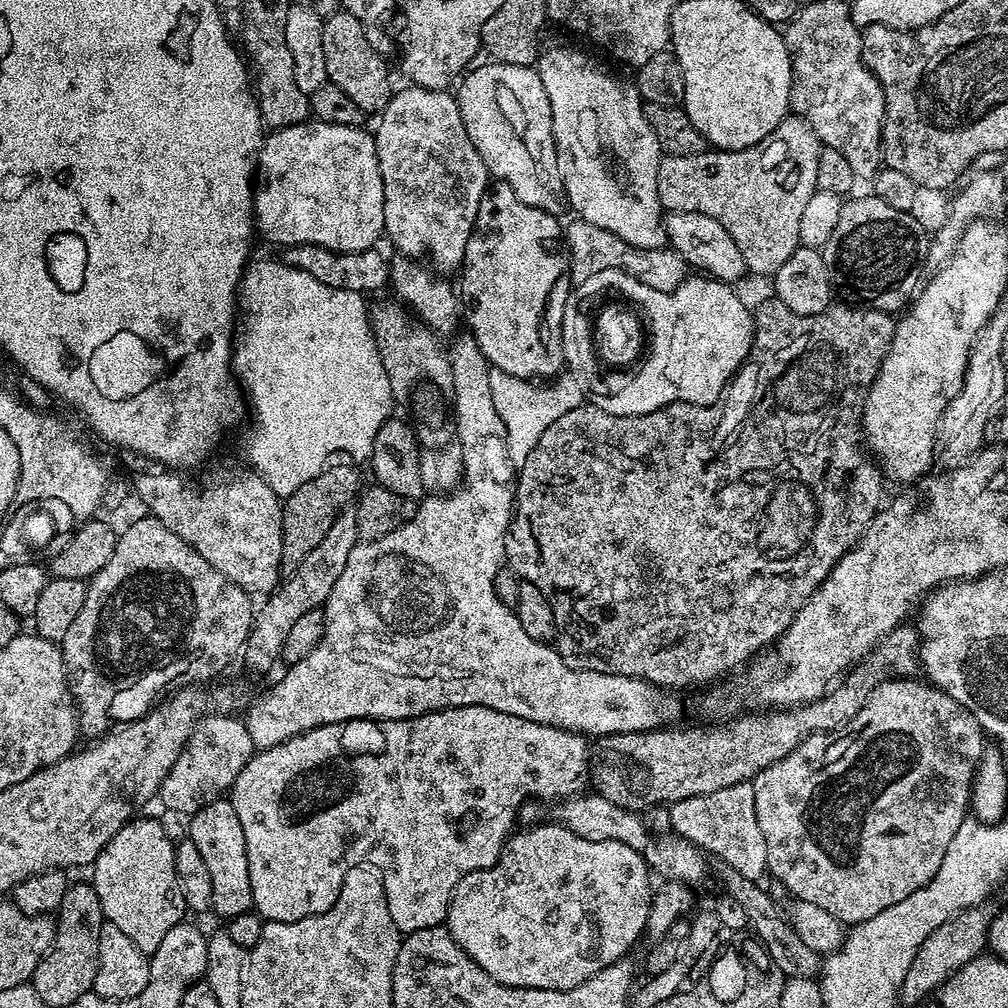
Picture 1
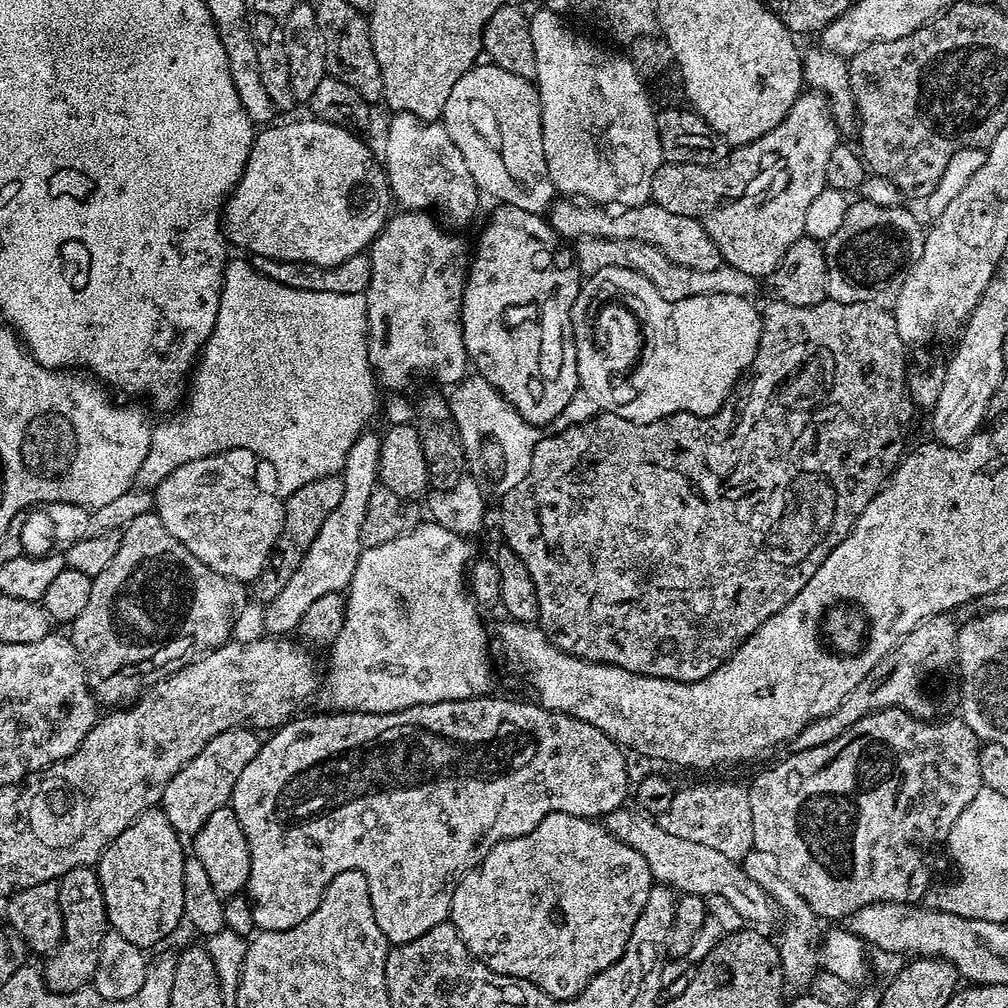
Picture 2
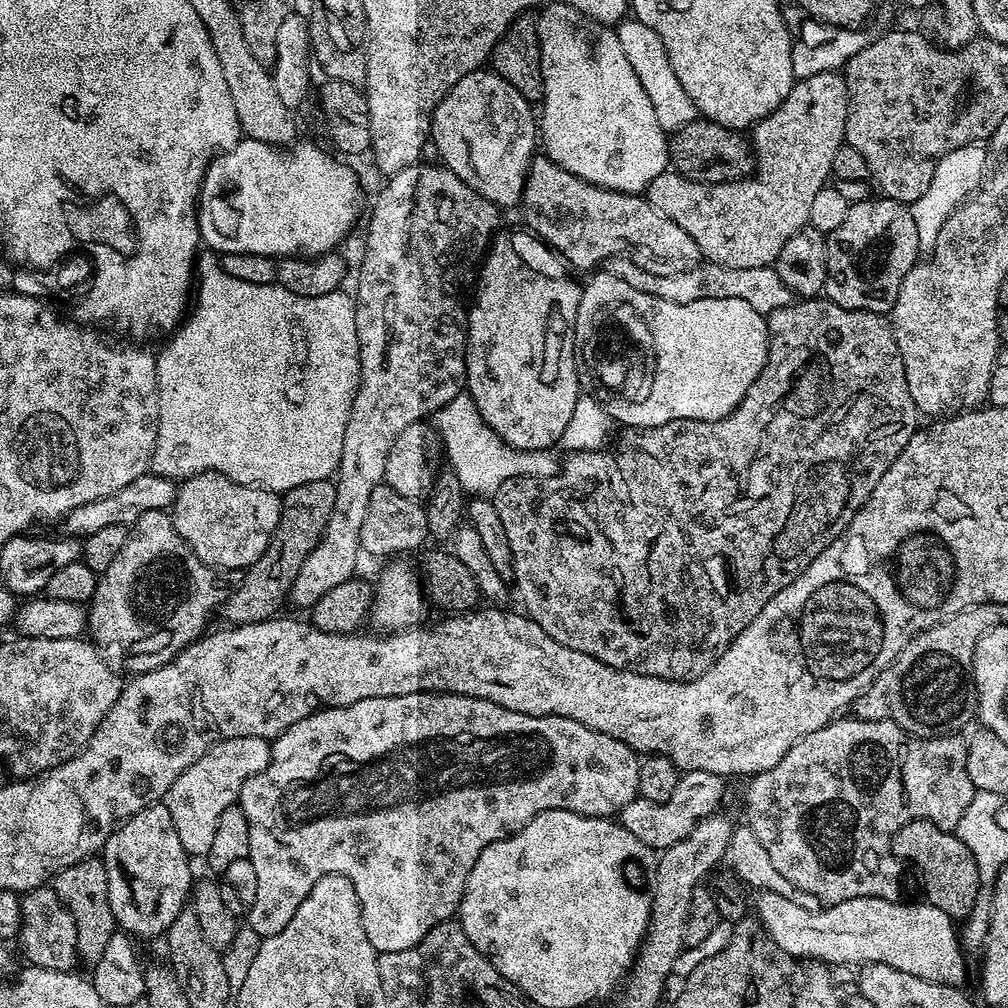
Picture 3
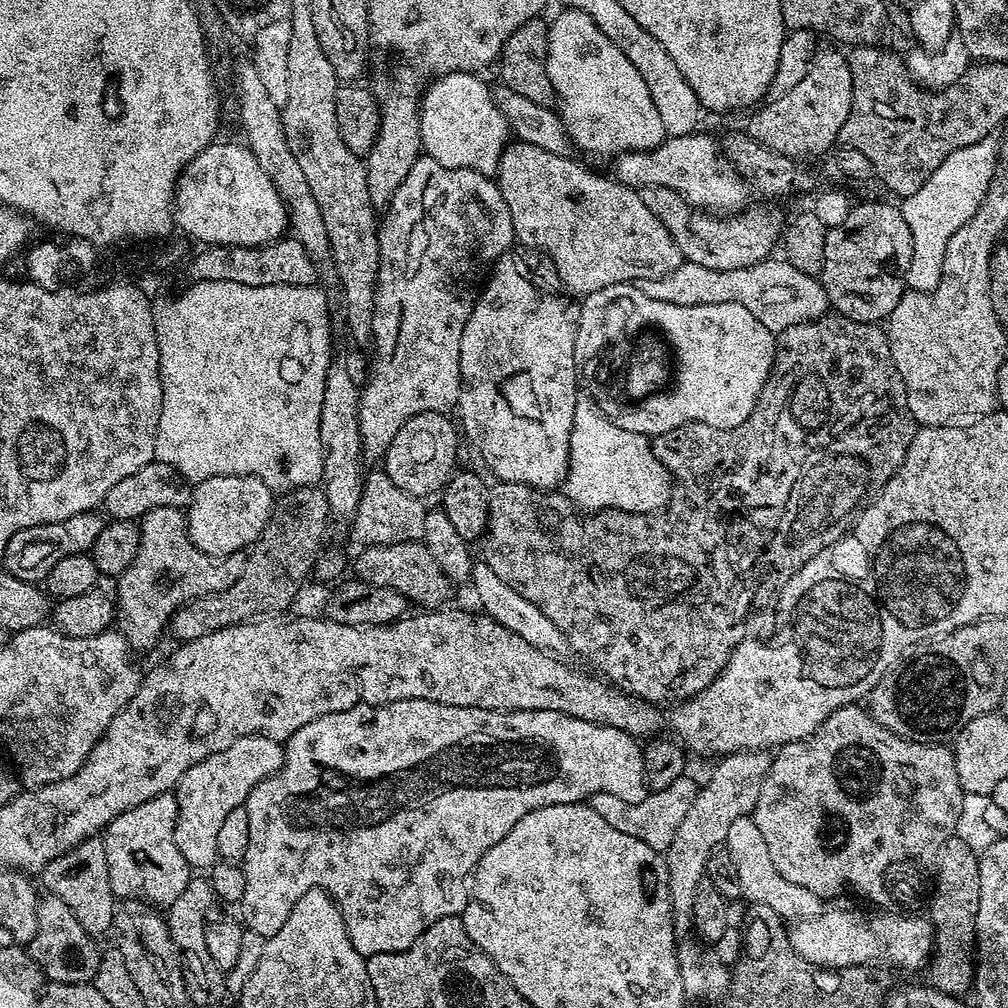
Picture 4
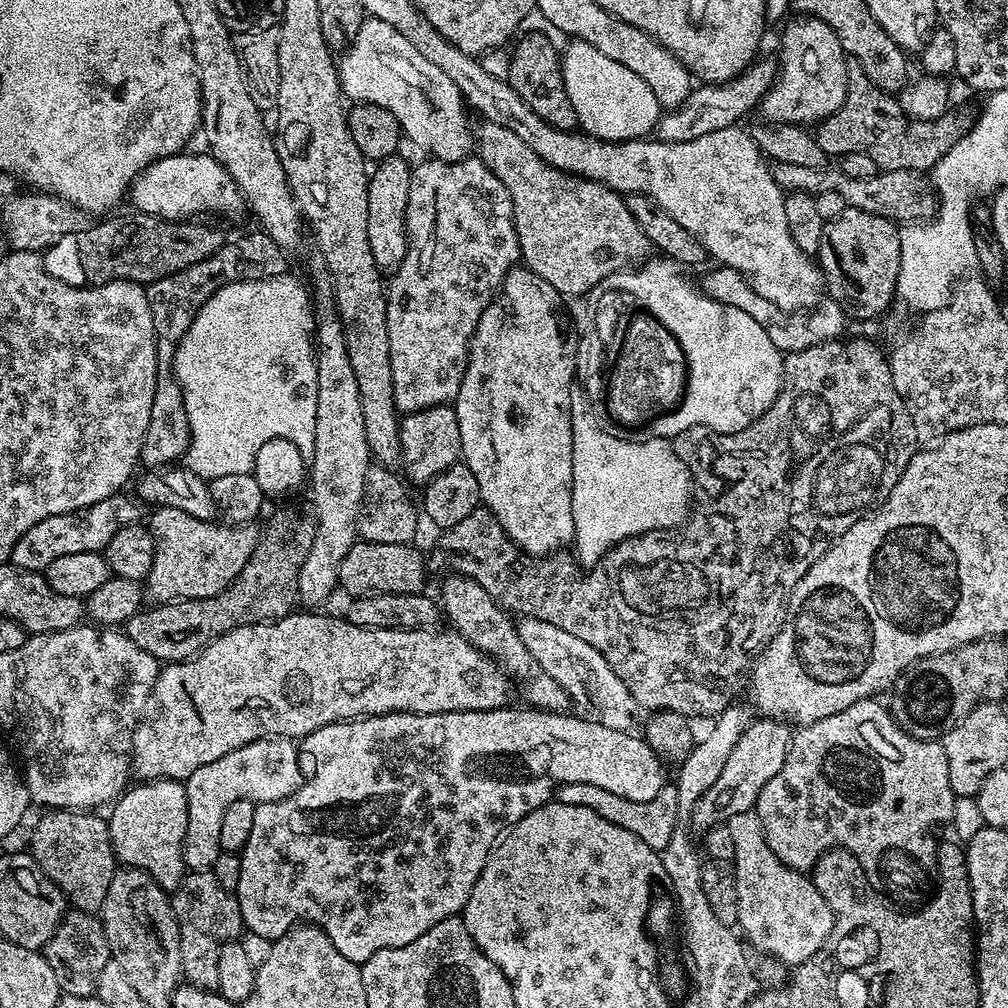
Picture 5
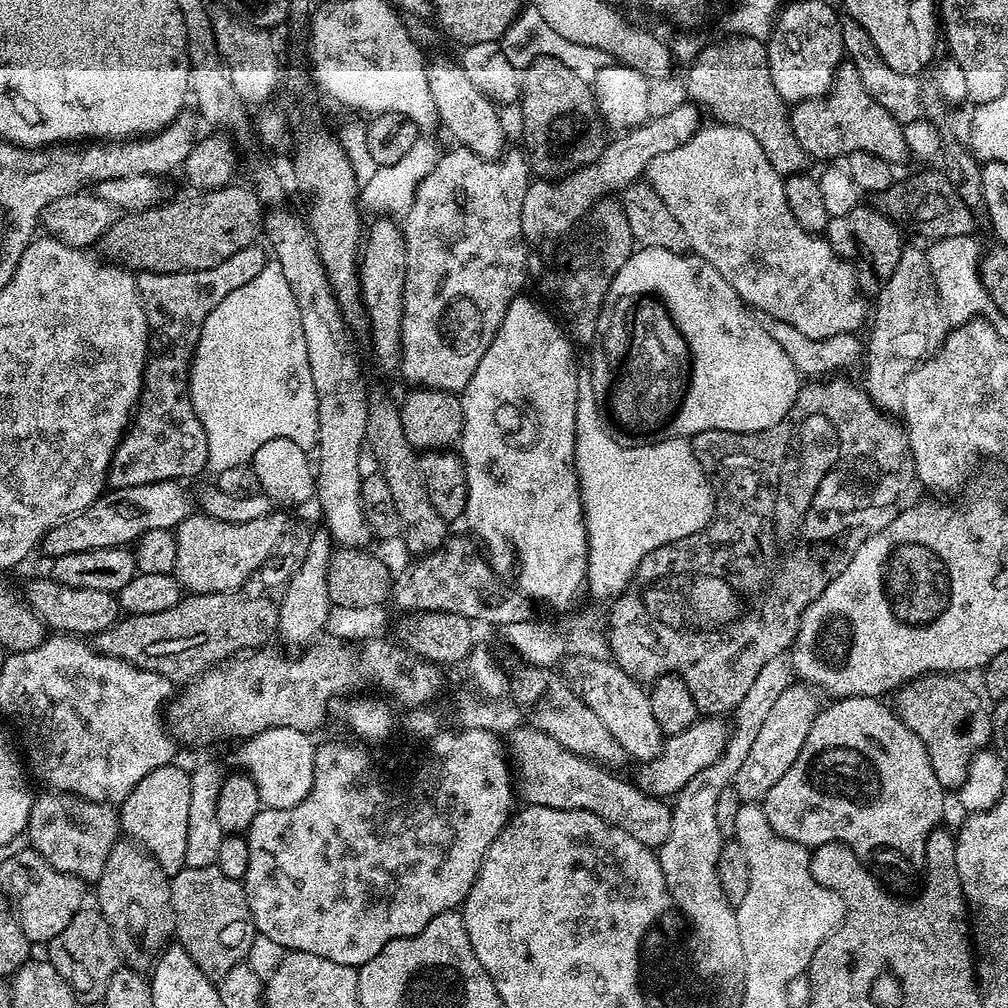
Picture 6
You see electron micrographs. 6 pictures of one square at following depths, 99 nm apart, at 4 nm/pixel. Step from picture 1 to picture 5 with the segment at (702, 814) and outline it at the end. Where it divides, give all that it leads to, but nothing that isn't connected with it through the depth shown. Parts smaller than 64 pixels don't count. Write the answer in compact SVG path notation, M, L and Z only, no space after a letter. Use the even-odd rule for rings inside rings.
M570 782L561 784L554 793L555 799L570 806L586 806L586 810L594 810L594 814L602 814L606 822L614 822L614 826L622 826L622 830L630 830L646 846L662 850L670 842L674 830L678 826L676 818L681 815L678 806L678 790L675 786L666 786L650 798L650 802L630 802L622 794L610 794L610 790L602 790L599 786L590 786L590 782Z

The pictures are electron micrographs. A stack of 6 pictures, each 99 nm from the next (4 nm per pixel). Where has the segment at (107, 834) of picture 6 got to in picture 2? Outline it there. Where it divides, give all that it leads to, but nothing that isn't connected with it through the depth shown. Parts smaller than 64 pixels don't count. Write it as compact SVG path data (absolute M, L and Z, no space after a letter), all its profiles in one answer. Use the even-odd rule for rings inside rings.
M95 867L70 870L59 877L58 883L58 906L64 915L64 937L55 952L43 961L42 975L51 992L78 992L91 985L98 966L102 938L110 931L106 902Z

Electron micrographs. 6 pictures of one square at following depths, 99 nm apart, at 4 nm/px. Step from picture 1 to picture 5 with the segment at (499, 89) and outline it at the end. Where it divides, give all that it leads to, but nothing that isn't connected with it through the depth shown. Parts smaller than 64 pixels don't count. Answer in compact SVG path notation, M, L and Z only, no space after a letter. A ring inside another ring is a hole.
M365 18L351 44L338 60L340 86L349 101L377 104L398 118L401 133L429 157L458 162L469 159L474 148L474 124L468 121L464 93L442 74L434 62L422 58L418 49L390 22ZM349 96L349 97L348 97ZM469 151L469 152L468 152Z

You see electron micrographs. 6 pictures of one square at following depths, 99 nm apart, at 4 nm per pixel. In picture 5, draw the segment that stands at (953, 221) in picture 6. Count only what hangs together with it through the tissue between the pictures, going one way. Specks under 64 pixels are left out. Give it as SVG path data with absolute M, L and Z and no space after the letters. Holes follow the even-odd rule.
M775 162L771 165L772 177L785 193L805 192L814 198L818 194L839 194L842 202L850 208L866 210L866 214L878 214L882 218L893 222L923 222L932 219L936 215L938 201L936 193L930 183L929 177L923 172L914 170L890 170L889 172L878 170L874 178L850 178L840 172L839 167L825 166L815 168L814 166L793 166L791 162Z

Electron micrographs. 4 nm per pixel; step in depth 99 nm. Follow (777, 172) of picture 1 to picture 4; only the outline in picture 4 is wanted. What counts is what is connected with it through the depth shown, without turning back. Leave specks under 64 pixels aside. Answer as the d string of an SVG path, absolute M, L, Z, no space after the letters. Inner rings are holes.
M843 51L822 52L808 64L806 78L802 78L798 86L786 90L786 94L769 99L751 113L752 125L746 128L748 135L772 152L801 158L820 156L828 151L831 153L837 147L840 131L852 109L850 66ZM642 188L639 189L642 202L646 202L646 210L670 230L670 238L678 246L680 253L683 254L685 261L698 266L706 266L706 270L738 270L746 266L754 266L758 262L769 259L773 255L772 247L779 245L782 240L782 224L780 228L780 216L772 208L756 208L745 210L735 214L725 215L717 218L712 214L705 214L697 210L692 205L687 204L680 195L669 188Z

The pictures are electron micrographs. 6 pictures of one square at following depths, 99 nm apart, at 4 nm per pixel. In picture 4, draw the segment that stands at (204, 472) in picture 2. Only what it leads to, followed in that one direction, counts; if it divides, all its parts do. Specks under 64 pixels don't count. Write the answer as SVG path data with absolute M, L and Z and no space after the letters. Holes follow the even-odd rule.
M215 476L193 487L186 510L188 535L208 556L223 558L255 544L274 507L273 489L255 476Z

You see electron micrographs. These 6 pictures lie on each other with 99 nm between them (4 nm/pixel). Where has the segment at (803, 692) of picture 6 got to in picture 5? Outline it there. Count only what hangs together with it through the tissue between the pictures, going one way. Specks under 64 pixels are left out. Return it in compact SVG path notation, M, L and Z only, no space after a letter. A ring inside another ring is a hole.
M753 719L742 738L738 738L738 746L730 750L730 758L726 758L726 766L722 766L722 774L718 774L714 786L710 786L710 790L706 790L702 798L698 798L690 814L693 824L691 827L707 830L715 824L725 823L734 814L753 811L758 802L758 794L762 794L762 786L766 786L766 782L770 782L770 778L774 778L774 774L782 770L782 762L786 762L792 734L793 729L785 721Z

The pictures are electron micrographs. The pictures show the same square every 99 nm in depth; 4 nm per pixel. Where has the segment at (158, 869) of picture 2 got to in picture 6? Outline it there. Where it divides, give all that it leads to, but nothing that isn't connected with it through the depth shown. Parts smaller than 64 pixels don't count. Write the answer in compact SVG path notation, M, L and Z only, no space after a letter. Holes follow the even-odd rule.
M173 762L158 770L150 770L134 790L118 805L120 814L120 831L129 840L135 840L140 847L152 855L154 862L162 866L162 870L170 878L186 866L186 826L190 826L190 782L189 769L179 768L179 763Z

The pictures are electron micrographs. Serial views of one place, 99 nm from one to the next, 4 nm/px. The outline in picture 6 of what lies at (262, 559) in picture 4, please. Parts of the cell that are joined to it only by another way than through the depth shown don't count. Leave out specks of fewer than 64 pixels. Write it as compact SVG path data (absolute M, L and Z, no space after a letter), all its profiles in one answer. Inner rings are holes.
M289 527L288 533L281 538L278 546L270 558L247 582L232 592L215 592L214 594L188 594L170 610L162 610L158 614L125 615L102 630L94 637L94 647L97 652L113 656L119 660L130 662L139 668L157 672L171 680L173 685L183 686L201 676L210 668L215 668L231 660L237 654L247 653L249 650L259 649L268 640L268 635L275 633L280 626L280 607L282 598L286 594L286 586L292 575L302 566L312 541L309 529Z

